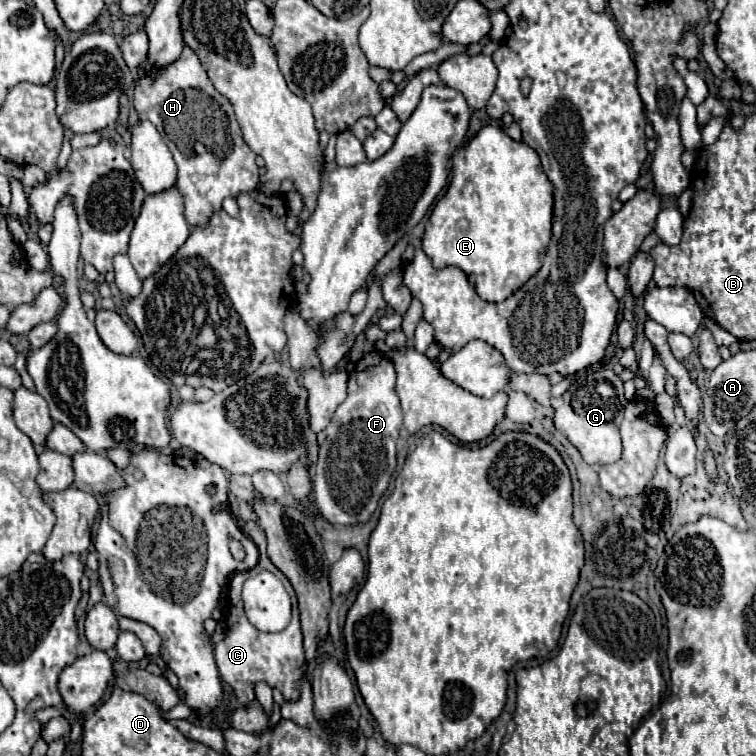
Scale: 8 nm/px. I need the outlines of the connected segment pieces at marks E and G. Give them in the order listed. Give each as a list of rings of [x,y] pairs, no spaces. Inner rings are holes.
[[[485,126],[481,128],[475,138],[472,138],[467,146],[462,147],[455,152],[452,158],[452,180],[445,192],[445,196],[435,204],[431,216],[429,216],[429,222],[425,224],[425,234],[423,234],[423,252],[431,258],[433,266],[435,268],[447,268],[447,266],[455,266],[459,270],[463,270],[469,278],[469,282],[475,284],[475,290],[479,294],[481,300],[485,302],[491,302],[491,304],[497,304],[497,302],[503,302],[505,298],[509,298],[515,290],[519,290],[531,276],[537,274],[537,270],[541,268],[543,264],[543,256],[545,256],[545,250],[549,246],[549,240],[551,240],[551,220],[553,220],[553,186],[549,182],[549,178],[543,174],[543,168],[541,168],[541,162],[539,162],[539,156],[535,154],[535,150],[531,150],[525,142],[515,142],[511,140],[499,126]]]
[[[593,364],[571,378],[569,390],[563,394],[563,404],[555,408],[555,428],[581,452],[583,460],[591,466],[603,466],[621,458],[619,422],[623,420],[623,402],[615,386],[605,378],[603,364]]]

